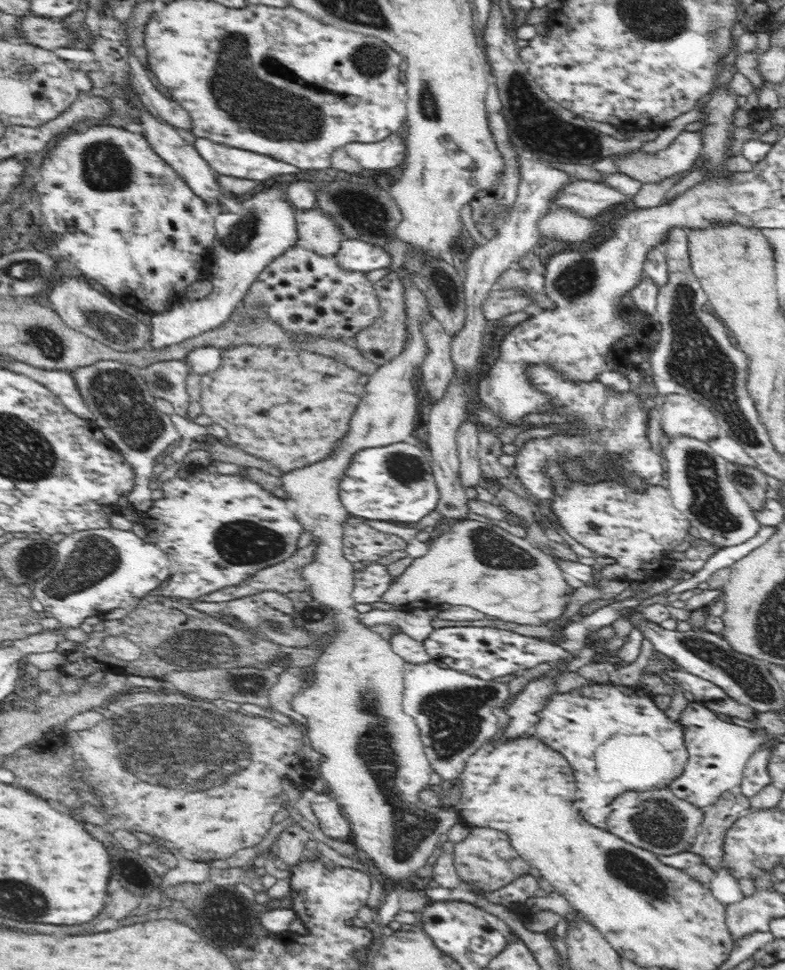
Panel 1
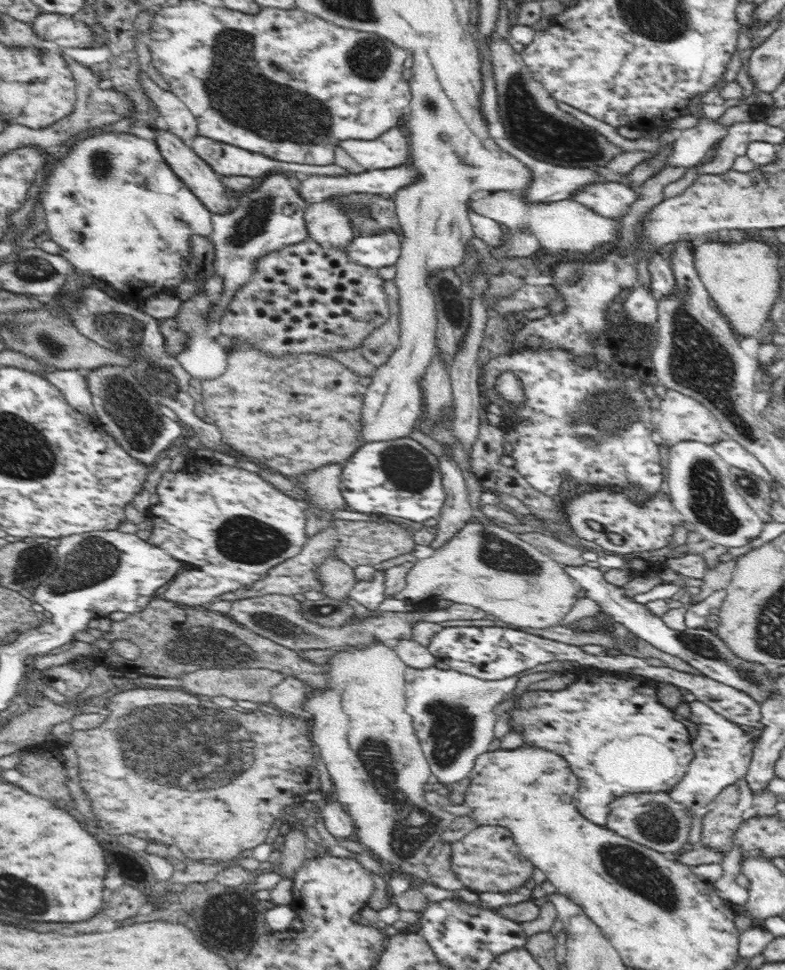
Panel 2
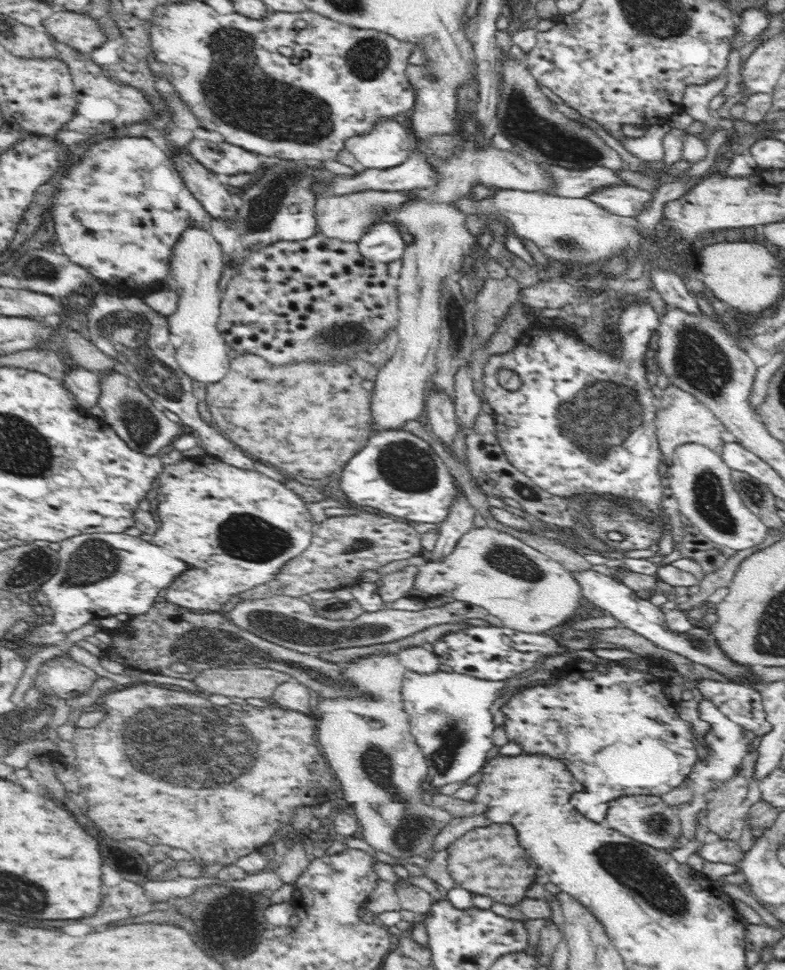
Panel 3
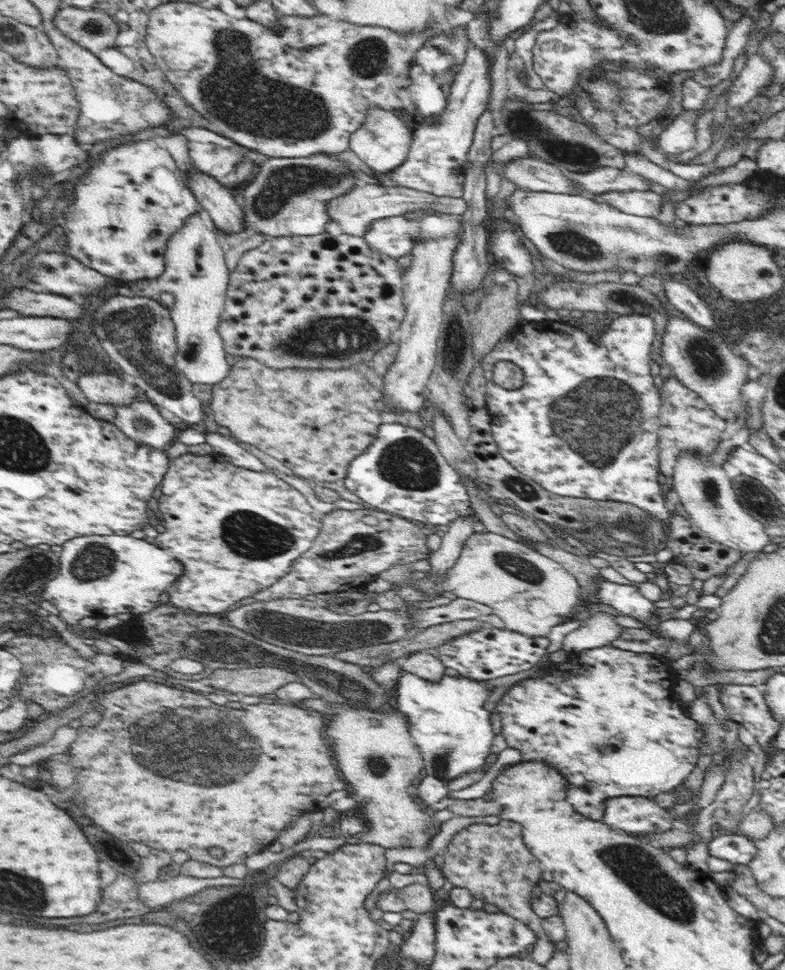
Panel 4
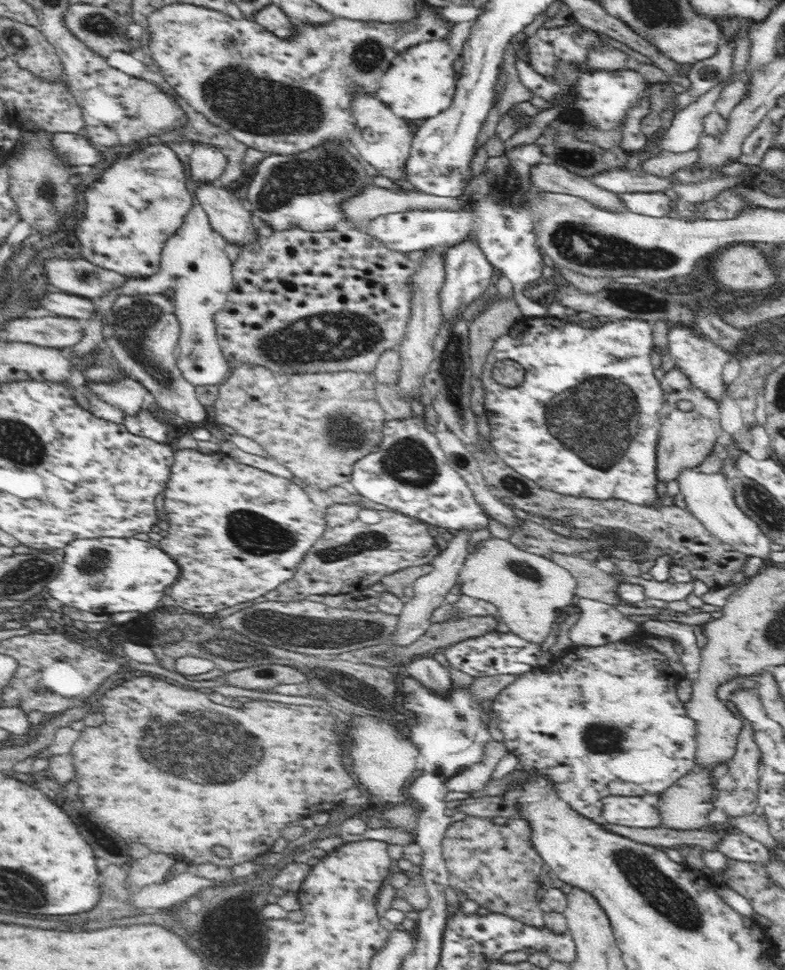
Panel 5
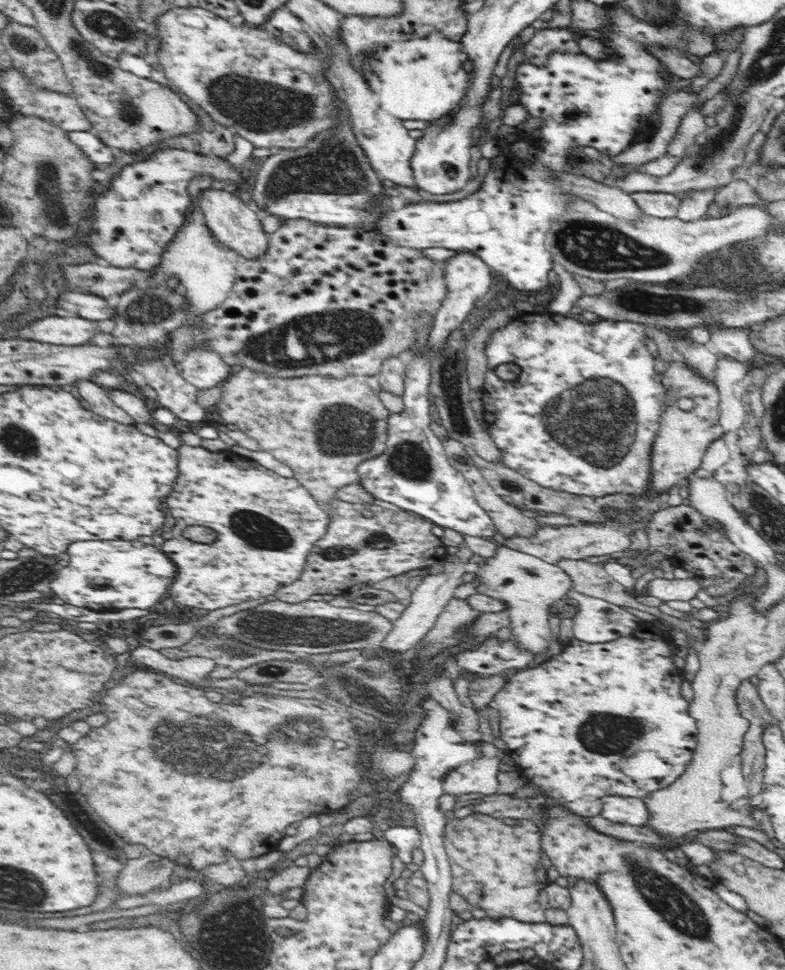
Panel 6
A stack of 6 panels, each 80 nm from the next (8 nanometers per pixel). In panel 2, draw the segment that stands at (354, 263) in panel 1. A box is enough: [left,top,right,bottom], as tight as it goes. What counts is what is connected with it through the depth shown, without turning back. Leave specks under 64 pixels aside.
[346,229,400,268]

